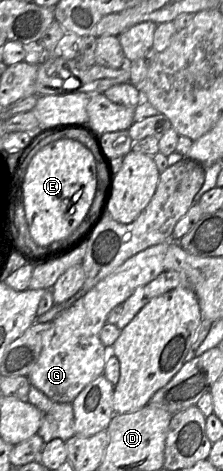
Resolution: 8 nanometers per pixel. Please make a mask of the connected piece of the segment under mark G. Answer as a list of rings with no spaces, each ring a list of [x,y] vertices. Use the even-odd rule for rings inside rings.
[[[165,241],[130,257],[52,321],[52,327],[43,333],[43,347],[40,356],[27,376],[34,388],[54,402],[71,404],[88,384],[103,375],[110,350],[100,340],[100,332],[107,323],[109,312],[115,306],[123,304],[138,287],[146,285],[165,271],[164,258],[169,245],[170,241]]]

